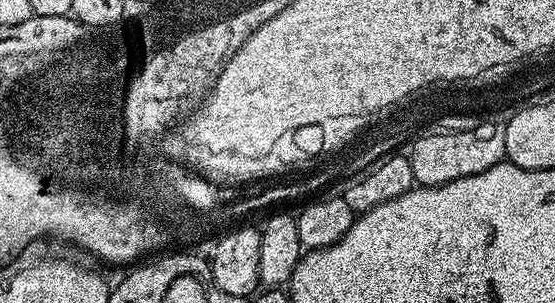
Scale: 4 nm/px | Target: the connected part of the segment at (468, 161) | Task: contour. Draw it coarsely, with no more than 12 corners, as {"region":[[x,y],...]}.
{"region":[[505,128],[414,139],[417,186],[475,176],[505,158]]}

